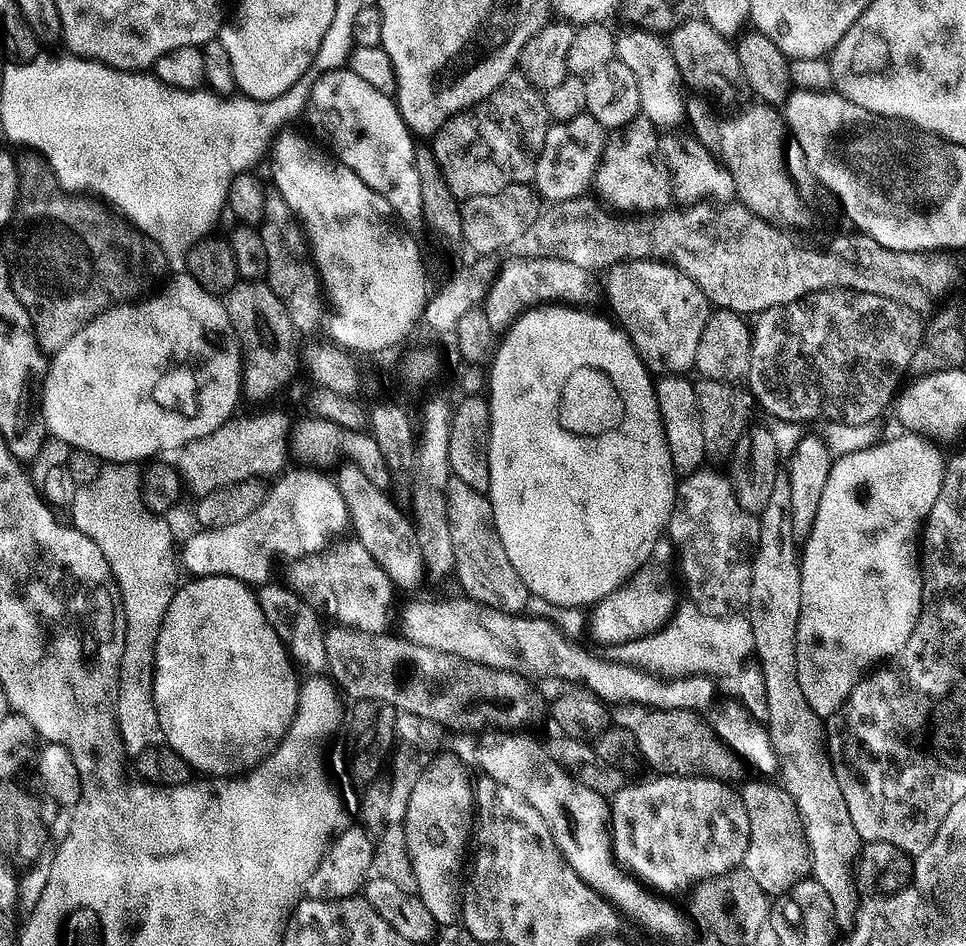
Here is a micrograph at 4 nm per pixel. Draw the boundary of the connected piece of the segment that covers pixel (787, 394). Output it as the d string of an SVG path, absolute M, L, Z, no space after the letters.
M834 288L826 289L822 292L811 293L809 296L795 300L788 306L778 306L771 308L765 312L759 313L755 317L752 329L752 345L750 346L750 366L748 367L748 375L746 377L746 392L749 397L765 412L768 416L773 416L776 420L785 420L788 424L800 424L803 420L820 420L831 422L834 424L845 424L846 426L862 426L863 424L875 424L881 418L884 408L889 407L890 401L896 394L898 387L901 385L902 379L900 375L906 373L912 367L912 359L914 358L914 350L918 350L920 340L924 336L925 325L920 324L921 317L913 308L902 306L898 302L894 302L890 298L882 298L878 294L866 294L856 292L853 289Z

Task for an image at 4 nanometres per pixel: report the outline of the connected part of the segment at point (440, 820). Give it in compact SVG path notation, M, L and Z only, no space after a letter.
M436 756L420 770L418 782L414 782L414 791L410 794L408 809L402 821L406 834L406 846L414 866L414 878L418 878L416 895L434 914L437 925L455 924L461 919L460 902L462 899L462 872L460 863L465 863L466 849L470 844L470 833L474 827L474 805L472 803L473 777L468 777L464 764L456 756Z

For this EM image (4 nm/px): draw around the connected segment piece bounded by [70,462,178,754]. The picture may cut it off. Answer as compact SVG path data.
M115 462L109 463L107 466L101 467L100 473L98 474L98 478L94 478L94 482L90 482L89 484L81 484L79 487L77 487L76 493L74 494L74 502L72 503L71 509L70 509L70 523L72 527L76 528L81 532L82 534L86 534L86 538L90 538L94 542L94 546L98 546L98 550L102 550L107 554L108 556L108 565L110 566L110 570L112 571L112 576L116 580L116 585L118 586L118 590L120 591L120 597L122 598L122 606L124 607L124 617L126 618L126 646L122 650L122 662L120 663L120 681L118 682L118 702L116 703L116 725L118 726L118 730L120 731L120 742L121 745L125 751L125 753L128 754L139 754L141 752L146 752L152 749L155 749L157 745L161 743L162 737L160 735L160 723L158 722L158 710L154 706L154 694L152 693L152 679L154 678L154 670L156 669L156 643L158 642L158 630L162 630L162 618L166 618L166 610L170 610L170 602L174 598L174 594L176 593L176 589L178 587L178 579L176 580L176 568L177 565L174 563L172 565L172 560L170 557L168 557L167 548L171 546L172 544L172 528L170 525L167 524L165 517L163 515L157 514L155 512L152 512L150 509L148 509L144 504L144 499L140 496L140 481L142 479L142 472L135 463L129 462L127 464L117 464Z

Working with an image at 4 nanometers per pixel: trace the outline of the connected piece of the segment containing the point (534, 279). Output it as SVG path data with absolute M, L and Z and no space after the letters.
M513 255L500 268L496 277L491 277L482 297L486 322L494 330L507 329L508 325L530 308L549 302L584 302L592 292L589 269L574 266L574 262L562 262L562 258L530 258Z

